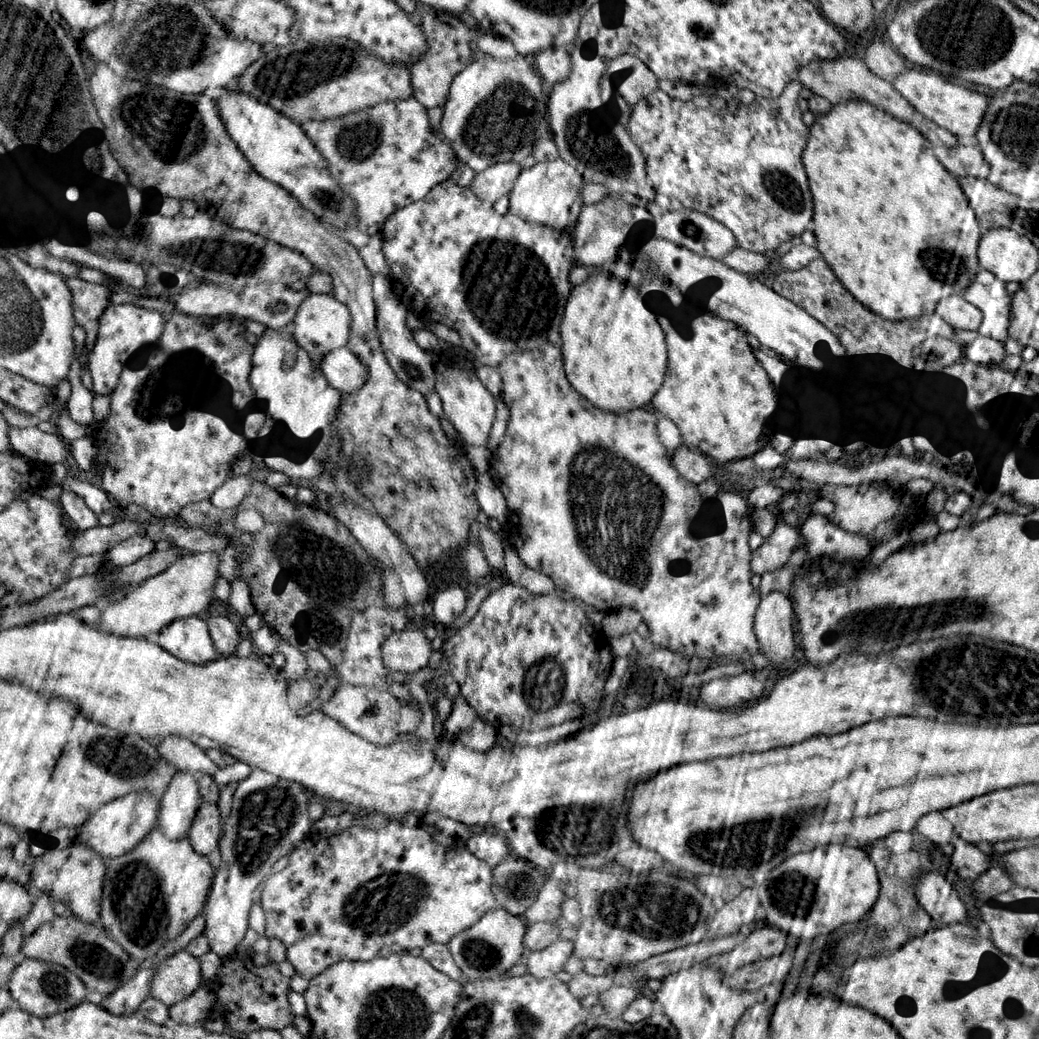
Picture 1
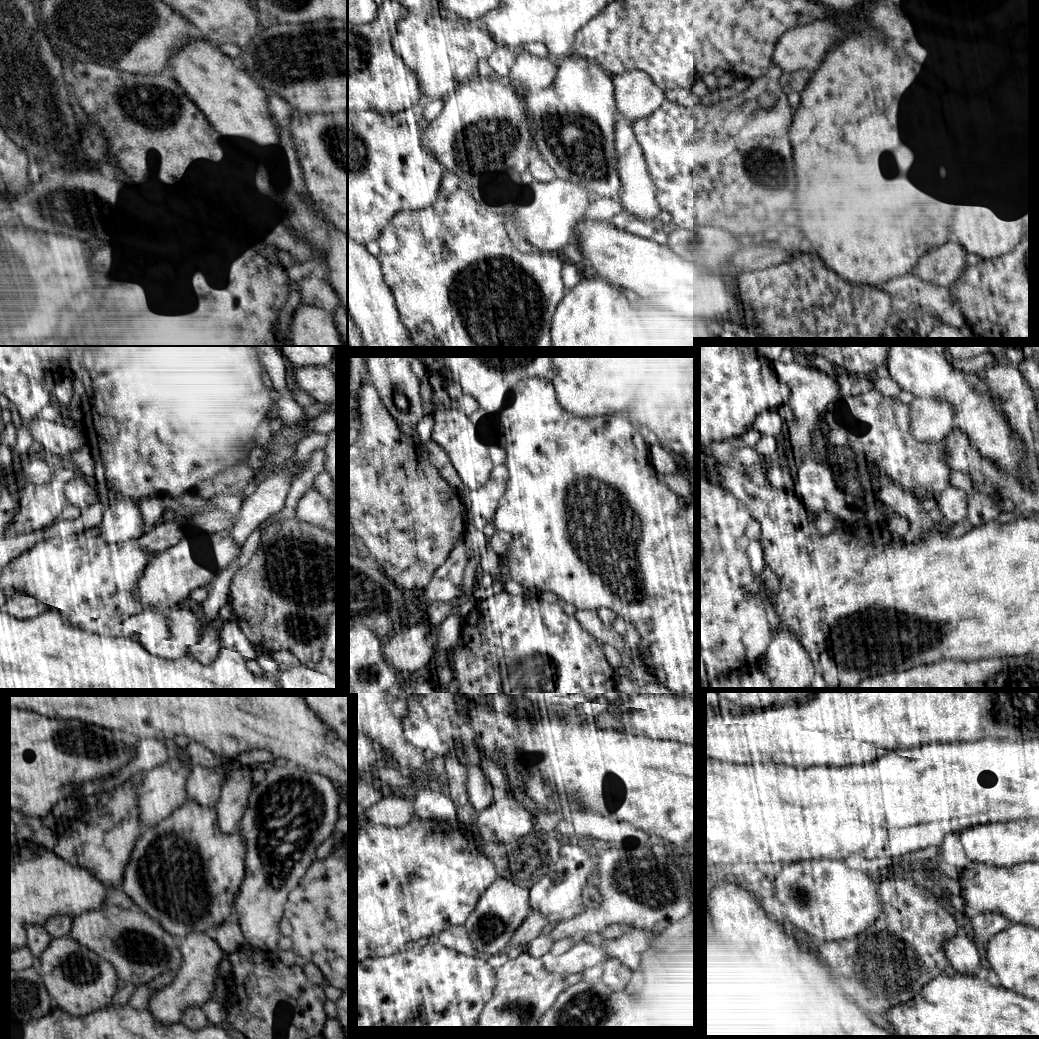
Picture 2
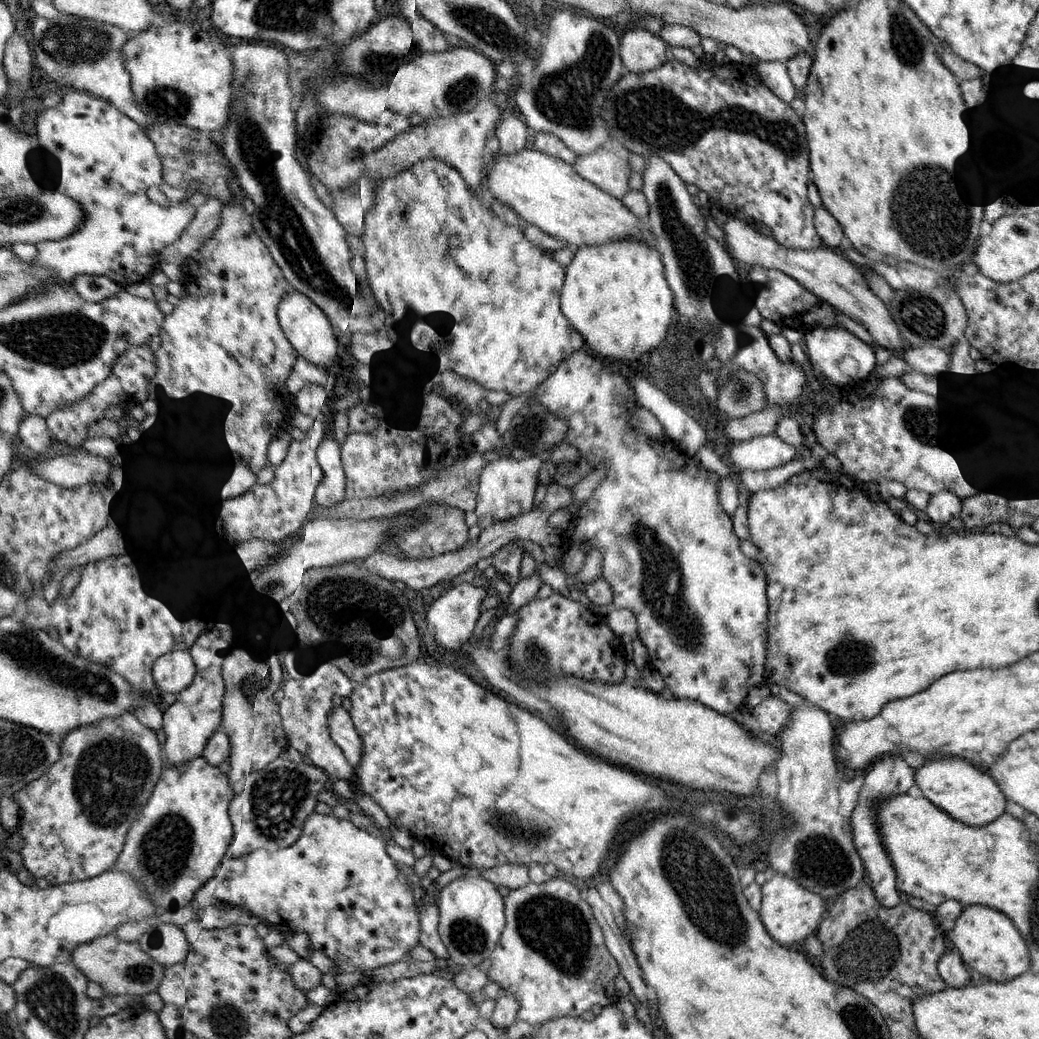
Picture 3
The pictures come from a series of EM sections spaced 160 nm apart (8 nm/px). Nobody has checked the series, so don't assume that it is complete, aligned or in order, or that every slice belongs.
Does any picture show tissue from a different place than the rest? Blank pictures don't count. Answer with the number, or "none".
none

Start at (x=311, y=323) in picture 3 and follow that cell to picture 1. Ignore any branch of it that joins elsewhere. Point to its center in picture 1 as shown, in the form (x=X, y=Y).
(x=322, y=325)

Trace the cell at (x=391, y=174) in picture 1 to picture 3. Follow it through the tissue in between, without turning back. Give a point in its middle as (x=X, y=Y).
(x=340, y=149)

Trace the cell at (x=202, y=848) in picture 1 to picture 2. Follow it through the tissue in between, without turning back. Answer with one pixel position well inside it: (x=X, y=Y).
(x=233, y=801)

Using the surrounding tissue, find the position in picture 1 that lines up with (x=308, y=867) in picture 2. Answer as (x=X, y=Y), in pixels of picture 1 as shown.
(x=285, y=862)

